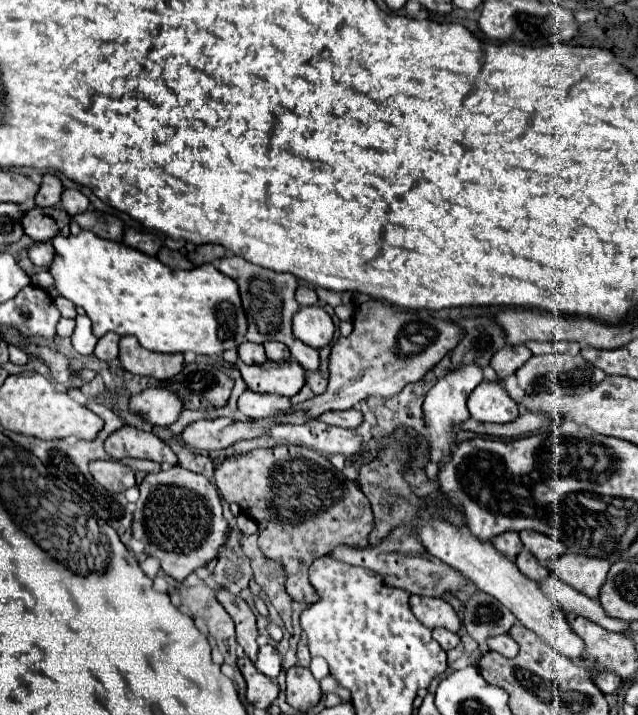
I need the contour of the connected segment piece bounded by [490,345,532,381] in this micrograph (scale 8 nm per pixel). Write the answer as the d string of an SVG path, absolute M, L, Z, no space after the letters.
M524 345L518 347L502 347L498 353L494 353L490 367L496 371L498 379L506 379L508 375L516 373L516 369L520 369L528 359L532 357L530 349Z

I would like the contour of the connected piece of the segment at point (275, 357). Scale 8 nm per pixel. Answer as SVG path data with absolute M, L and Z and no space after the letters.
M270 341L270 343L264 343L264 349L266 349L266 357L270 359L270 361L286 361L286 359L290 359L290 351L286 349L286 345L282 345L282 343L274 343L274 341Z

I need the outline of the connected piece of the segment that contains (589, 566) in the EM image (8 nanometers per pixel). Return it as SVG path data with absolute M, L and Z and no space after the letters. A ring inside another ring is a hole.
M562 555L548 561L547 568L553 571L570 587L582 591L590 599L600 597L600 589L606 583L610 563L606 559L582 557L582 555Z

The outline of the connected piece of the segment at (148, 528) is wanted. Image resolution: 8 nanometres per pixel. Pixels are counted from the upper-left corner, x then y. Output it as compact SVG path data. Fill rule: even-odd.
M182 467L150 473L140 483L132 535L144 543L144 553L156 557L166 575L184 581L194 569L204 567L224 545L228 523L222 517L222 505L216 487L198 473Z

